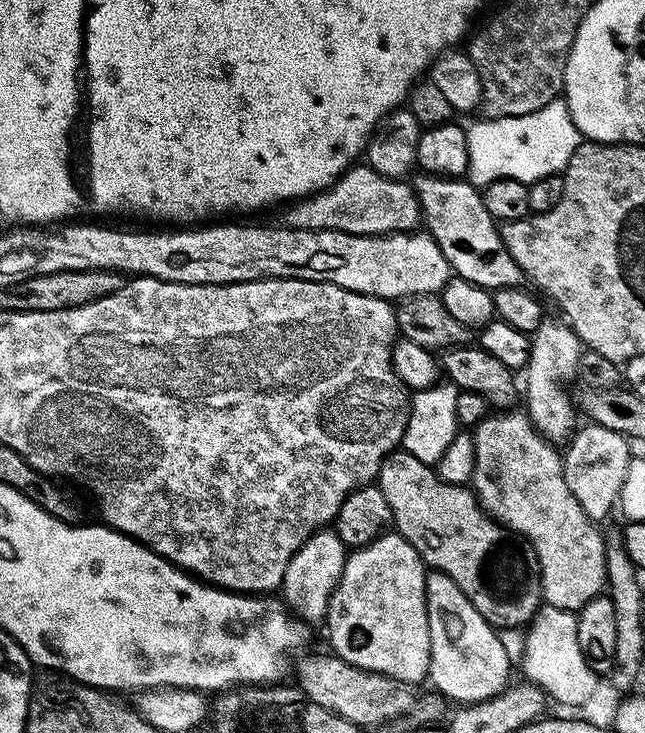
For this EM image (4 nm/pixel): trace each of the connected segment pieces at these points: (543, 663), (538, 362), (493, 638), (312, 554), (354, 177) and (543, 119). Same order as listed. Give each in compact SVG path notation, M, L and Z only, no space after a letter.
M541 605L529 621L524 640L522 658L523 676L529 683L538 685L552 699L566 706L582 706L596 692L599 675L593 671L578 644L577 615L560 607Z
M545 318L536 332L531 333L532 349L528 355L526 373L528 381L522 388L528 391L526 411L532 420L532 425L553 442L564 442L571 437L577 427L578 408L568 397L567 384L577 379L582 345L578 334L574 334L571 325L563 319Z
M432 570L426 574L426 578L424 593L431 642L427 677L435 687L433 689L445 699L461 705L486 701L503 692L511 677L510 658L499 638L501 635L493 626L485 623L448 575Z
M321 530L312 533L301 548L290 558L290 566L286 566L282 599L293 616L299 618L305 625L313 626L325 619L328 614L328 603L336 583L344 569L346 549L342 538L334 530Z
M360 162L343 172L329 188L317 192L314 196L305 196L303 200L289 203L283 209L285 228L305 228L306 230L334 230L345 232L351 236L390 236L397 232L411 233L415 224L421 223L419 198L416 193L403 179L391 180L374 169L368 167L367 163Z
M562 98L552 100L532 114L479 119L464 128L468 158L466 176L477 188L498 178L516 178L529 184L538 178L557 175L569 164L574 150L582 142L568 103Z

